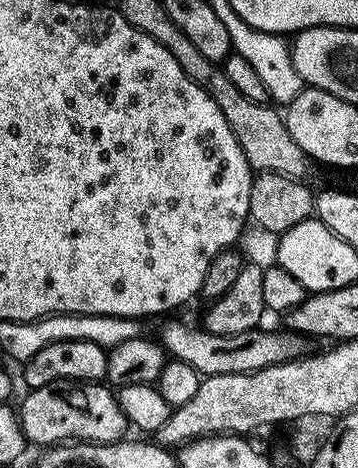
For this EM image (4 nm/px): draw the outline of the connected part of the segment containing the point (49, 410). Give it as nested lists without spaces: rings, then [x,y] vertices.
[[[57,381],[53,385],[45,385],[45,389],[37,389],[36,391],[28,390],[27,396],[23,399],[23,408],[18,408],[18,416],[20,425],[23,427],[24,436],[28,441],[28,444],[39,446],[39,449],[50,449],[56,445],[62,445],[70,443],[72,441],[78,441],[81,443],[122,443],[128,438],[127,431],[129,432],[129,424],[125,413],[123,412],[123,406],[119,404],[118,394],[110,386],[103,383],[74,383],[73,381]]]

